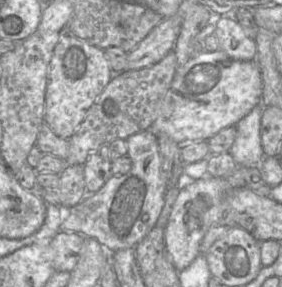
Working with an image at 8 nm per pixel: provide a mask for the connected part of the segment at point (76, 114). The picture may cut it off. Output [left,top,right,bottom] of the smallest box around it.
[44,33,114,140]

